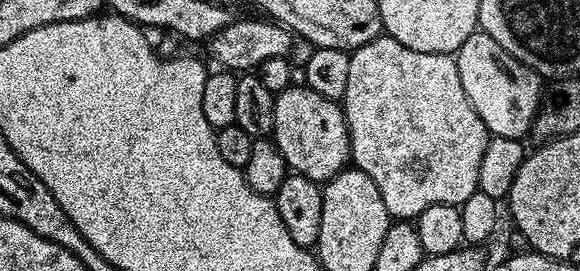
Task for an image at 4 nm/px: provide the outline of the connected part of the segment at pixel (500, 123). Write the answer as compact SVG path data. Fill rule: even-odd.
M477 32L460 45L455 55L462 88L489 135L523 139L532 127L542 101L541 75L506 52L488 34Z

